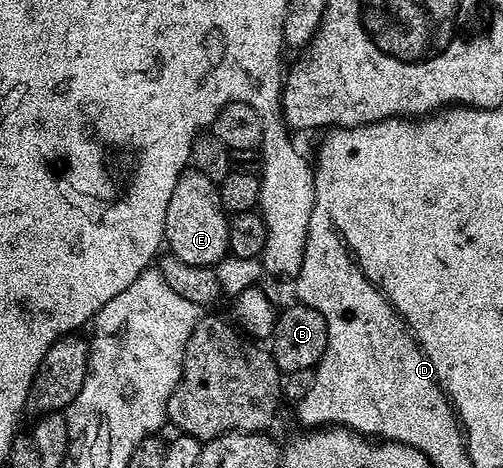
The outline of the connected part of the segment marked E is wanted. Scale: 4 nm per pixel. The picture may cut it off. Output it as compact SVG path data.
M189 168L181 175L174 195L170 195L170 207L166 207L166 227L164 228L164 239L166 249L171 256L182 259L182 263L191 265L202 265L215 267L229 256L228 252L228 218L229 214L224 212L222 199L217 182L206 179L197 169Z

